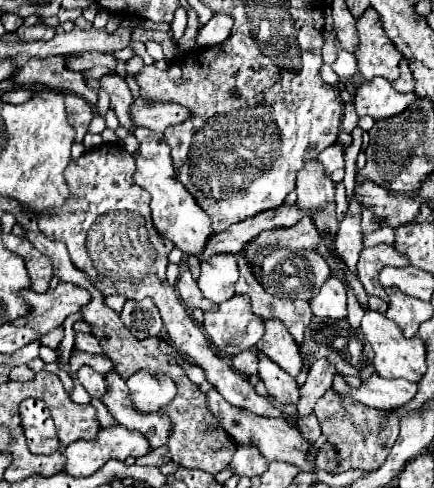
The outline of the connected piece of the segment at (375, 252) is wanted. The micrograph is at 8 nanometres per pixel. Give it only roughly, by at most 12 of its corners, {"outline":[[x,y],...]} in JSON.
{"outline":[[389,245],[363,249],[357,273],[367,295],[389,303],[377,273],[383,267],[409,267]]}

